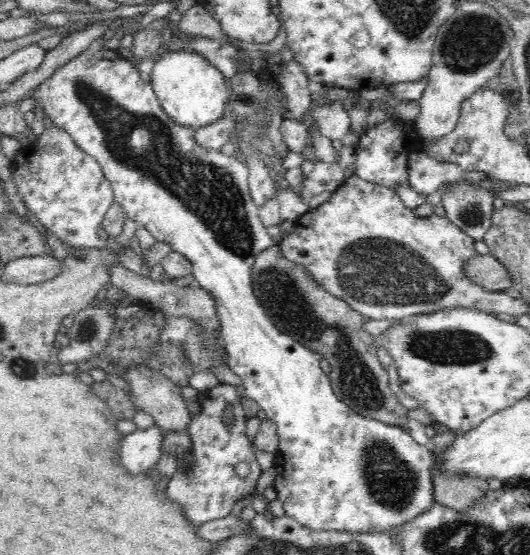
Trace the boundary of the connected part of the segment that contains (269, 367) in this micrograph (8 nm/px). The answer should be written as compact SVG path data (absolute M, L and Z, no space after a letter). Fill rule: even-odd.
M92 44L87 49L83 49L83 52L79 56L70 59L66 65L60 66L51 77L48 77L44 83L41 83L29 96L35 100L33 109L41 107L45 116L53 122L55 127L63 129L70 136L70 139L73 140L73 143L77 144L83 152L89 154L99 162L107 181L111 184L115 202L124 210L126 217L136 221L139 226L143 225L157 242L163 242L169 245L171 251L185 256L192 265L191 273L195 279L194 284L211 294L213 304L215 304L215 316L219 318L220 338L224 343L227 353L228 367L241 377L240 395L242 398L254 399L258 403L258 407L265 411L267 419L273 421L277 426L278 451L275 453L274 466L279 470L279 475L275 476L272 486L277 493L276 498L280 499L284 505L286 515L296 519L301 525L317 531L319 529L329 529L331 531L341 532L379 532L379 529L393 529L397 525L408 523L422 513L427 512L429 505L434 502L434 485L431 475L431 446L423 446L416 443L406 428L389 425L369 417L363 417L355 413L347 404L344 404L335 395L335 392L332 390L330 377L323 371L319 364L322 357L313 352L313 350L305 348L301 343L294 341L291 337L281 333L274 322L271 321L266 309L261 305L261 302L255 295L251 277L255 258L262 251L265 251L267 247L275 245L283 237L288 235L293 230L294 222L292 220L284 222L280 228L280 237L269 236L267 227L264 226L260 218L260 207L255 204L253 196L251 196L251 189L248 182L248 166L236 160L231 155L224 155L220 149L207 150L197 146L194 141L196 129L175 124L175 121L172 121L163 112L152 89L152 84L150 82L145 83L137 67L130 63L130 61L122 58L118 50L104 49Z

